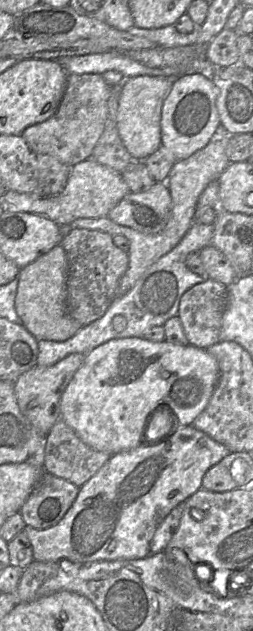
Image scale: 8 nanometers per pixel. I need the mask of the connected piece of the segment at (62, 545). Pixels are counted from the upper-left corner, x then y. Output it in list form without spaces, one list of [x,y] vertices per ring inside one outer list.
[[[192,425],[179,426],[173,433],[168,436],[163,436],[158,442],[151,443],[150,438],[147,437],[147,442],[140,446],[119,452],[110,457],[110,459],[80,488],[76,499],[72,506],[63,516],[63,518],[54,526],[47,529],[35,529],[26,525],[24,530],[33,549],[33,558],[40,562],[56,562],[62,559],[70,560],[74,563],[88,563],[95,561],[114,561],[114,560],[134,560],[145,558],[150,555],[150,542],[162,522],[162,520],[180,503],[183,503],[197,492],[202,487],[202,480],[206,472],[215,464],[220,462],[224,457],[229,455],[230,450],[223,444],[215,441],[204,432],[197,430]]]

